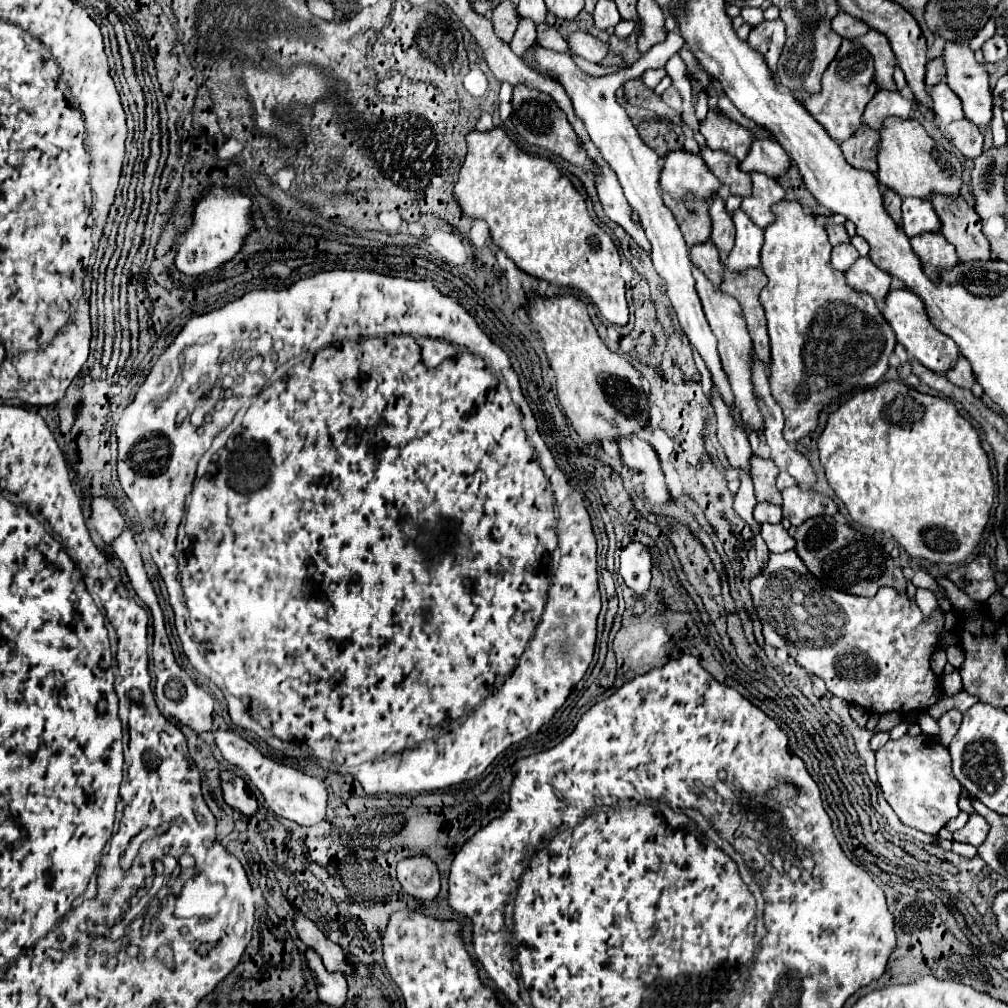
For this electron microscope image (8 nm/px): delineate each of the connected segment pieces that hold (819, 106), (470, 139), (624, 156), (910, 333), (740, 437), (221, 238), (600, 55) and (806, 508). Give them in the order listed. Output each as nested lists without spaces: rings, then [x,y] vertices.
[[[843,40],[837,58],[827,66],[823,78],[821,78],[821,92],[817,94],[801,94],[799,90],[793,92],[795,98],[813,114],[813,118],[825,128],[825,132],[839,144],[845,142],[845,138],[851,138],[855,134],[857,126],[861,126],[863,110],[867,102],[875,96],[877,84],[873,82],[873,58],[871,54],[853,40]]]
[[[493,128],[489,132],[475,130],[467,134],[467,148],[469,152],[461,166],[459,180],[453,186],[453,198],[461,206],[463,214],[485,220],[489,224],[493,244],[503,250],[519,270],[527,272],[529,276],[543,278],[549,284],[585,292],[607,322],[627,326],[629,310],[625,300],[625,280],[619,276],[619,252],[609,234],[591,220],[585,200],[581,194],[577,194],[573,184],[561,178],[553,162],[545,158],[531,158],[521,152],[501,128]]]
[[[676,31],[667,32],[665,42],[659,42],[657,46],[651,47],[647,53],[641,56],[633,66],[621,68],[615,74],[607,74],[607,76],[589,76],[583,70],[579,70],[575,66],[575,62],[561,52],[553,52],[547,50],[539,44],[531,46],[529,52],[533,56],[533,62],[549,72],[569,94],[571,102],[573,102],[573,110],[575,114],[583,120],[583,126],[589,134],[589,138],[593,140],[593,144],[599,148],[603,160],[609,164],[609,168],[617,174],[619,184],[623,188],[623,194],[627,198],[627,202],[631,204],[631,208],[639,214],[639,222],[651,242],[651,260],[655,270],[659,272],[659,276],[667,282],[667,296],[677,312],[677,318],[681,322],[681,328],[685,332],[685,336],[689,338],[691,346],[697,348],[697,352],[701,354],[701,358],[705,360],[713,382],[719,386],[723,400],[733,408],[733,394],[727,382],[727,376],[721,368],[719,362],[719,354],[717,354],[717,340],[711,334],[711,328],[705,320],[705,314],[701,310],[701,300],[697,298],[697,290],[695,290],[695,282],[693,282],[693,274],[691,274],[691,262],[689,262],[689,248],[679,232],[679,226],[673,218],[673,214],[665,208],[663,198],[661,198],[661,190],[659,190],[659,174],[663,170],[663,166],[659,164],[659,156],[655,154],[655,150],[651,150],[649,146],[643,144],[643,140],[637,134],[637,128],[633,126],[633,122],[629,120],[627,112],[623,106],[617,104],[615,100],[615,90],[627,82],[627,80],[635,80],[641,78],[645,70],[663,68],[667,64],[667,60],[677,54],[677,50],[685,44],[685,40],[681,38],[681,34]]]
[[[899,288],[899,290],[891,290],[889,296],[885,298],[885,302],[881,304],[881,312],[885,316],[885,320],[891,324],[895,336],[897,336],[897,342],[905,346],[905,350],[917,358],[925,368],[937,372],[937,374],[945,374],[947,370],[953,368],[953,362],[957,362],[957,358],[961,356],[959,354],[959,346],[945,334],[941,334],[927,310],[925,310],[925,304],[921,302],[921,298],[917,294],[913,294],[909,288]]]
[[[717,386],[711,388],[711,406],[717,414],[717,440],[723,446],[727,460],[733,468],[749,470],[749,458],[753,454],[745,432],[733,422],[733,414],[721,398],[717,398]]]
[[[211,188],[209,194],[195,208],[193,226],[189,226],[187,234],[179,240],[175,266],[183,274],[199,276],[231,260],[239,252],[245,236],[253,230],[249,208],[251,200],[239,194],[235,188]]]
[[[571,32],[569,34],[569,48],[577,56],[581,56],[589,62],[595,62],[595,64],[605,60],[605,56],[609,54],[609,46],[597,38],[593,38],[587,32]]]
[[[797,486],[785,488],[781,492],[783,496],[783,518],[787,518],[793,526],[805,522],[813,516],[833,516],[837,512],[837,506],[831,498],[819,494],[819,492],[803,492]]]

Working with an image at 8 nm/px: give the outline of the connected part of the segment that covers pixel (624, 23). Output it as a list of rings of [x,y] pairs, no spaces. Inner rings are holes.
[[[621,19],[614,27],[614,34],[620,39],[625,39],[633,33],[636,23],[634,21]]]

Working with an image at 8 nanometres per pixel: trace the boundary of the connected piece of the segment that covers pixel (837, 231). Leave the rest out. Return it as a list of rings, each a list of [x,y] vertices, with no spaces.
[[[827,226],[827,234],[829,234],[829,242],[833,246],[839,246],[839,244],[847,244],[849,242],[849,236],[845,232],[845,226]]]

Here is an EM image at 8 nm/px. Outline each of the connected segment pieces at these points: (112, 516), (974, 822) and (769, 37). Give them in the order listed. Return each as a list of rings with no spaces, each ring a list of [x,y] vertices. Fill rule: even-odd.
[[[95,498],[91,504],[91,520],[95,524],[95,530],[99,536],[111,544],[121,530],[125,530],[125,520],[121,512],[107,500],[107,498]]]
[[[971,814],[969,822],[961,830],[953,832],[953,840],[981,846],[983,840],[987,838],[987,832],[989,832],[989,824],[985,822],[985,818],[981,818],[979,814]]]
[[[779,18],[773,22],[761,22],[757,28],[753,28],[749,32],[747,44],[763,54],[771,74],[775,76],[777,74],[777,60],[779,60],[779,54],[783,50],[783,44],[785,44],[783,22]]]

